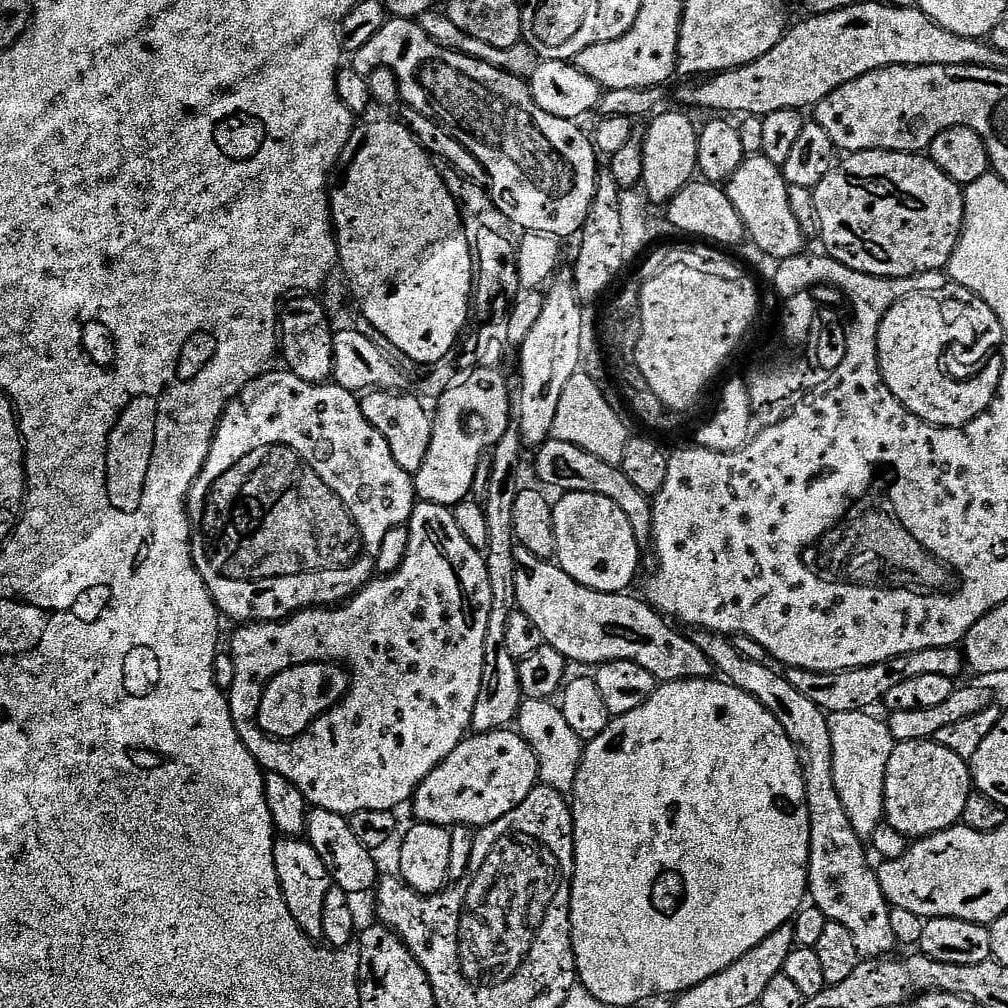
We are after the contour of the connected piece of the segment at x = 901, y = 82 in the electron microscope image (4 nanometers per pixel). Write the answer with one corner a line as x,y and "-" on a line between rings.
890,66
889,68
879,68
878,70
870,70
868,74
862,74
858,78
854,78
838,86
829,96
822,98
814,106
815,123
822,126
822,130
826,130
826,134
830,134
830,138
834,142
834,146
841,153
851,154
854,152
869,152
870,150
882,150
883,152
911,152
913,154
923,153
934,142
934,138
938,138
938,134
942,134
942,130
950,130
951,126
948,120
952,120
952,116
936,116
936,66

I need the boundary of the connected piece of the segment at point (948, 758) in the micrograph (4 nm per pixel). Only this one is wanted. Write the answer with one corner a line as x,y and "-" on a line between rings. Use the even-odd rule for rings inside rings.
935,739
919,740
918,742
899,742
896,748
890,754
890,766
886,766
886,794
884,795
884,820
896,832
901,832
904,836
912,836
911,838
923,838
932,836
936,832
945,832
948,828
955,828
960,824
962,818
962,810
966,808
966,798
974,790
972,782
972,769
969,761
958,758
958,754
954,754
954,750
946,750
946,746
937,744

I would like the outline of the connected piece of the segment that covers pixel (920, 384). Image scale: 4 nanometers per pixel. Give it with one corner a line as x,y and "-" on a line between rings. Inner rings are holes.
949,283
946,288
946,297
943,295
922,294
907,296
894,306
882,318
882,326
878,326
878,362
882,370
882,378
886,386
890,386
890,394
910,410
922,422
933,424
939,428
965,428
978,414
982,414
996,397
996,385
989,382
983,384
976,380
979,372
993,371
994,364
988,361
988,347
992,340
984,331
988,324
980,320
980,316
989,315
985,304
977,303
970,298
969,293
959,284

